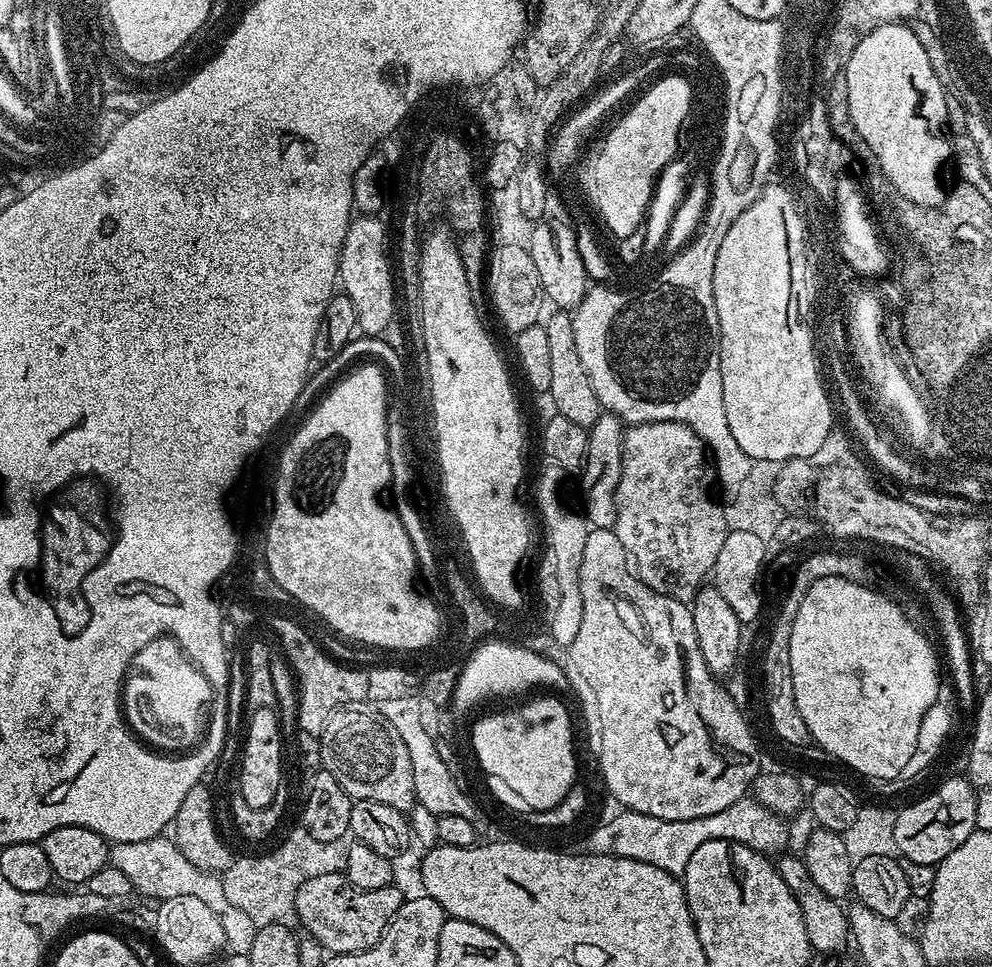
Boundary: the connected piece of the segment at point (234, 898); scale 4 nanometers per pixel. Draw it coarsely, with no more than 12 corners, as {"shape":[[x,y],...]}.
{"shape":[[287,846],[237,857],[222,874],[226,898],[257,927],[295,913],[302,882],[326,870]]}

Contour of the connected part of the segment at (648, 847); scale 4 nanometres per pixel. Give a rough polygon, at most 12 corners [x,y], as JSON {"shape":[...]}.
{"shape":[[745,798],[689,820],[625,810],[587,851],[683,877],[702,842],[783,853],[783,815]]}

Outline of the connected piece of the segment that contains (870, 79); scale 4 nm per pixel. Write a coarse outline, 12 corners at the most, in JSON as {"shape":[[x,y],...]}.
{"shape":[[907,23],[842,73],[853,126],[912,204],[939,208],[946,89]]}

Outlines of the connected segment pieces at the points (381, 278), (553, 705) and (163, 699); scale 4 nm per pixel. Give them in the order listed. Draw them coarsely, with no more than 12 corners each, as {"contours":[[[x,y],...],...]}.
{"contours":[[[353,219],[340,251],[339,287],[365,337],[396,316],[388,232]],[[532,700],[472,724],[484,764],[531,804],[576,778],[560,700]],[[171,636],[132,659],[129,729],[168,754],[205,735],[210,682]]]}

